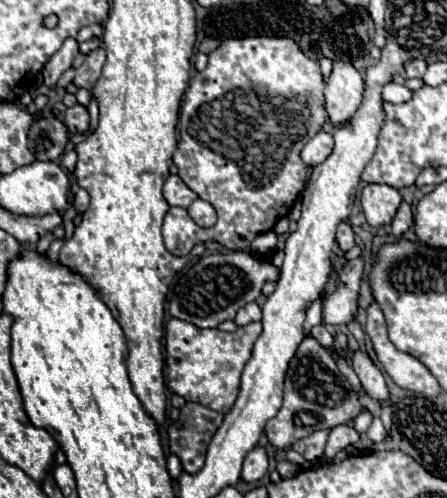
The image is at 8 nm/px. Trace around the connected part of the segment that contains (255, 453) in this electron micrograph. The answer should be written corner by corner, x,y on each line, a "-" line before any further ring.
264,446
252,448
252,452
246,456
244,466
242,466
242,480
246,482
256,482
264,478
268,472
268,454

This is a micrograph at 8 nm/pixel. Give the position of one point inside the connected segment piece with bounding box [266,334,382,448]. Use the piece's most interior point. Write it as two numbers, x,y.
317,397

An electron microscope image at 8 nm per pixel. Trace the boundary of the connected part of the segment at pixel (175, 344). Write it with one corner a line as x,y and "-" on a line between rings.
172,318
166,324
168,390
226,414
238,396
240,374
260,336
260,328
260,322
252,322
236,328
236,332
222,332
218,328
196,328
194,324

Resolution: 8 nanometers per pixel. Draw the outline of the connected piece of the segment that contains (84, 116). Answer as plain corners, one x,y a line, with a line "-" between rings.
80,104
68,108
64,112
64,124
70,134
86,134
88,130
88,110

